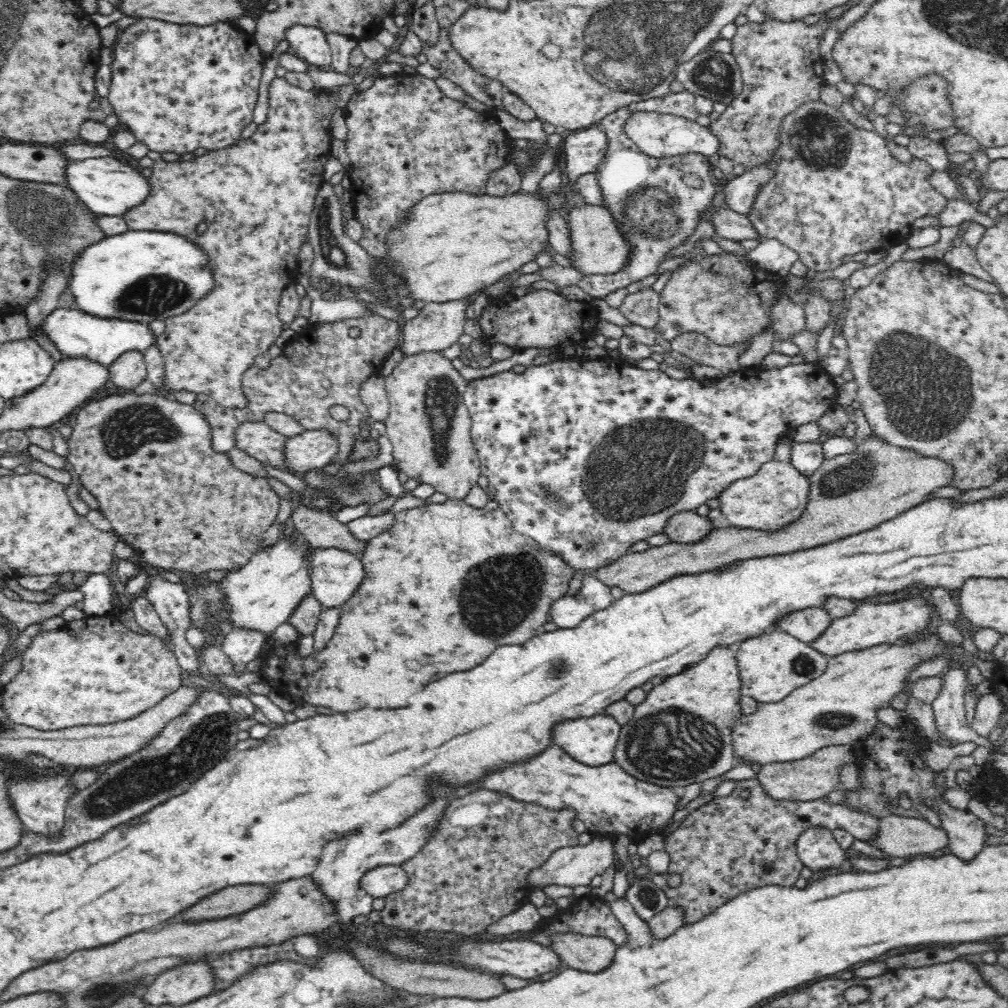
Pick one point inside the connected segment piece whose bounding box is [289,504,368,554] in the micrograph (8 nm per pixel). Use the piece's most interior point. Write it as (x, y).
(318, 527)

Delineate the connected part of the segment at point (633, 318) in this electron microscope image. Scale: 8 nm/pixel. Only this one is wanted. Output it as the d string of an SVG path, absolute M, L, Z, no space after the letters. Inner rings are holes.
M650 288L629 293L618 308L631 324L655 329L659 318L659 294Z

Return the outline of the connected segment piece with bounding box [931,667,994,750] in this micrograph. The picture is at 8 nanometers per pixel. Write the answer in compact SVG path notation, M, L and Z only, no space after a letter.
M950 667L941 676L944 679L943 689L931 704L938 730L938 744L949 747L962 742L975 742L992 750L992 740L978 735L967 723L964 712L966 668Z

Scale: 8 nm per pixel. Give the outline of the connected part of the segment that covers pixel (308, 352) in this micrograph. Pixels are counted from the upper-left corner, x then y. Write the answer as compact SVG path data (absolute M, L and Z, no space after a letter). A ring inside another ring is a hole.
M366 313L360 317L336 320L334 322L319 322L319 324L308 323L294 336L288 338L282 346L278 357L271 360L270 366L260 369L253 365L243 374L242 389L247 398L245 409L229 409L220 406L212 397L199 394L193 406L199 410L212 427L212 448L216 452L226 453L236 446L235 432L245 422L262 422L265 414L278 412L288 414L295 418L304 429L327 430L333 432L339 442L339 453L333 458L334 462L346 460L346 456L352 451L355 442L358 441L360 433L360 422L370 419L366 405L361 401L360 390L362 384L372 378L372 375L380 373L384 360L396 348L400 331L393 320L388 320L376 313ZM332 406L345 406L350 413L348 420L340 422L330 416Z

